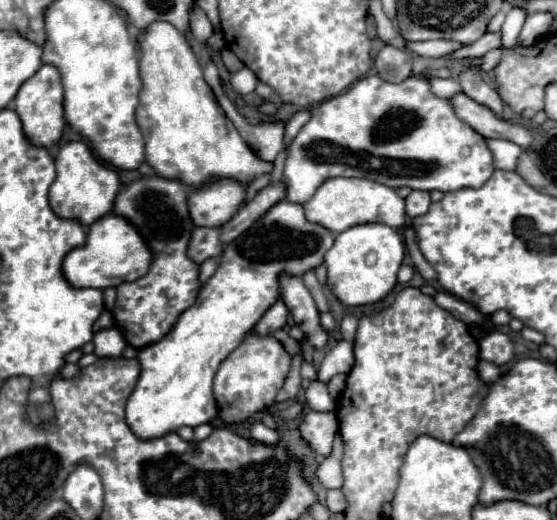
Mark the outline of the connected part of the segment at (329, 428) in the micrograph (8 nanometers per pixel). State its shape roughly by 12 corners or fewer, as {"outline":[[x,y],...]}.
{"outline":[[305,413],[299,425],[311,447],[329,457],[335,413]]}

